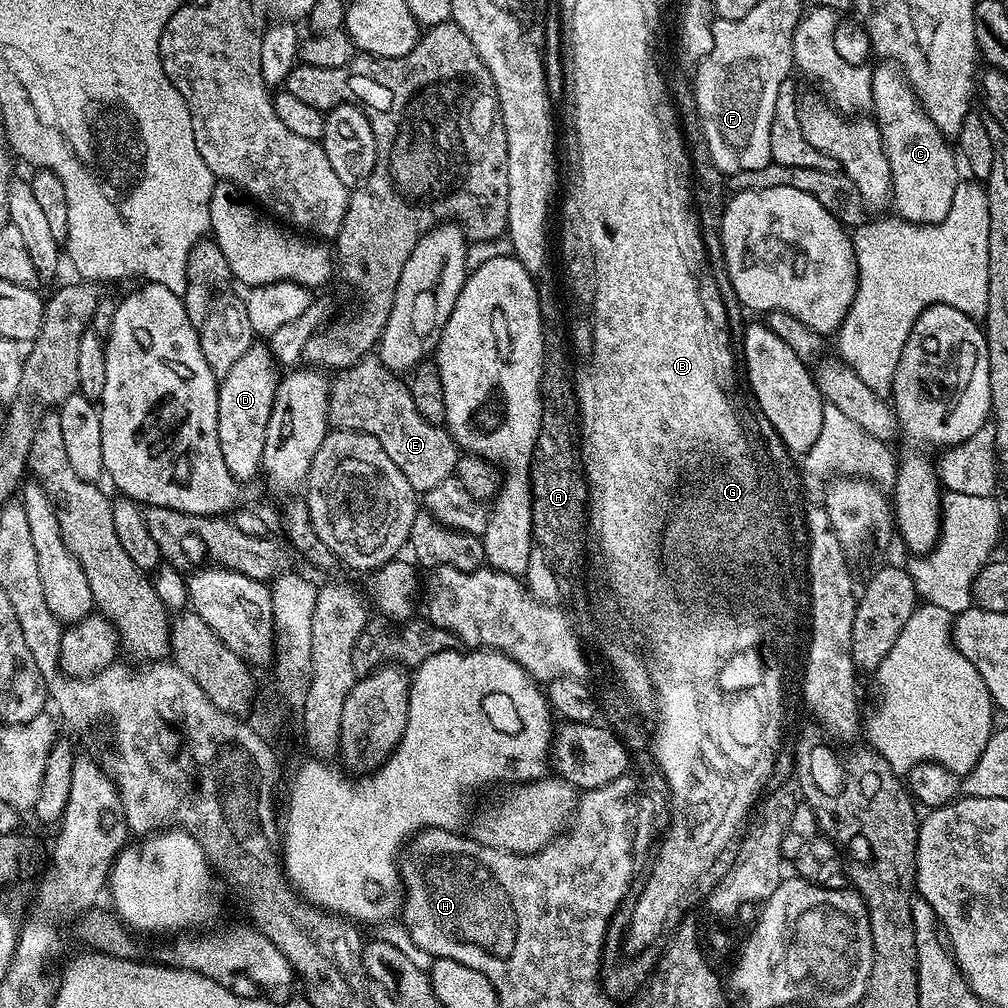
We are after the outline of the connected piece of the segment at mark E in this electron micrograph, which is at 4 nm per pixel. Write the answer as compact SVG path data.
M372 354L348 368L339 369L331 377L328 422L336 430L376 436L386 454L390 454L390 462L402 470L406 482L410 482L417 494L429 492L433 486L438 486L438 482L453 475L462 455L447 427L426 422L414 407L407 383L399 375L389 372Z

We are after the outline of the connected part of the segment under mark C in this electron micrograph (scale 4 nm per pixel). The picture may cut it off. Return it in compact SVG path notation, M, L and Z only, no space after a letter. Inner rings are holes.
M880 62L877 65L872 68L870 108L876 111L874 120L880 126L882 146L890 162L891 211L896 211L893 213L899 219L909 220L911 224L937 224L946 218L946 214L950 214L954 190L962 182L962 168L957 153L949 137L941 134L938 126L930 122L915 90L904 77L903 68L891 62Z

